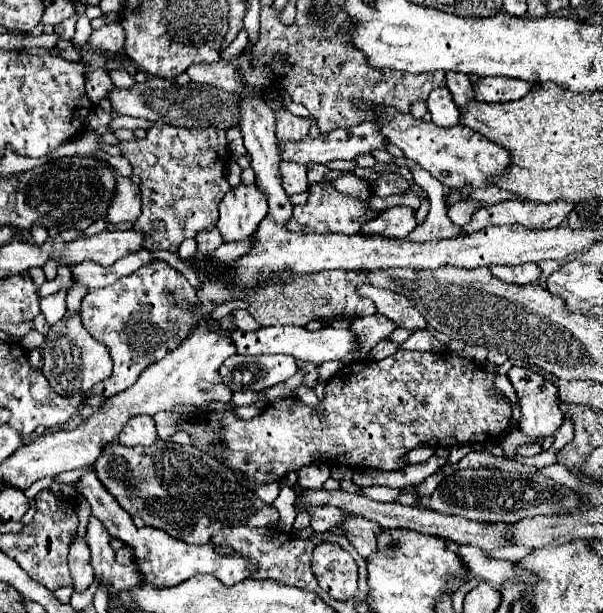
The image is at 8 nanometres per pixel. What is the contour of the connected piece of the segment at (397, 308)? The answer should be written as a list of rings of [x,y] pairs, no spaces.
[[[360,284],[356,292],[364,298],[370,298],[376,304],[376,310],[380,314],[388,316],[390,320],[396,320],[400,326],[412,328],[412,330],[426,328],[426,320],[422,318],[422,314],[412,306],[412,302],[406,296],[396,294],[392,290],[376,288],[372,284]]]

